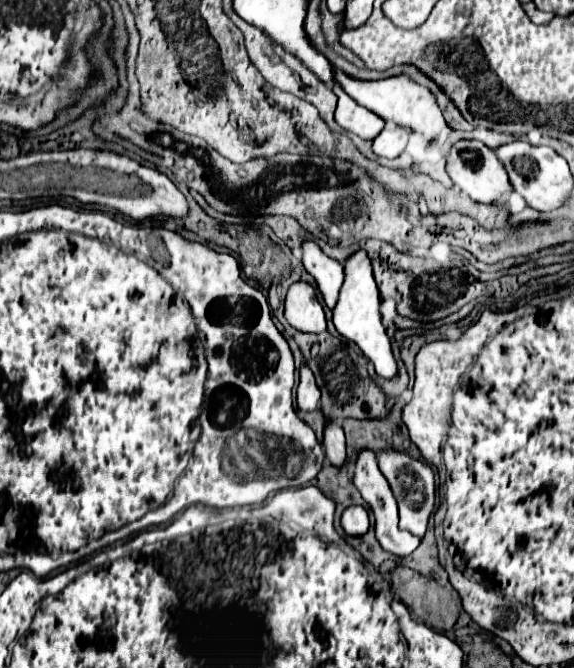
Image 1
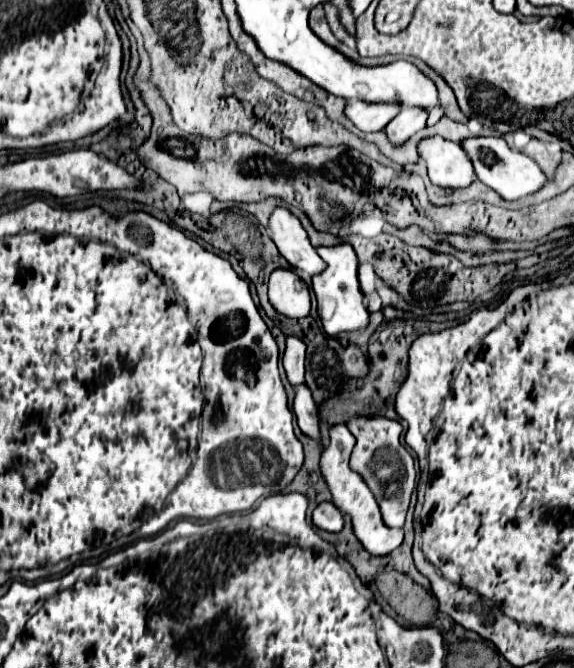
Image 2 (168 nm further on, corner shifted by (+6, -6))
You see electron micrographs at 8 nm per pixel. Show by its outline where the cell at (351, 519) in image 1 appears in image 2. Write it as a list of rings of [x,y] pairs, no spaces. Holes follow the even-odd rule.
[[[320,503],[312,513],[312,521],[316,527],[330,533],[340,533],[344,529],[344,515],[334,503]]]

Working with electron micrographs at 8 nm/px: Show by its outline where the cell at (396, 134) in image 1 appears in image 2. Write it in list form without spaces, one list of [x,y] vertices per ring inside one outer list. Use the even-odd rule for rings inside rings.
[[[404,107],[384,129],[388,141],[394,145],[394,147],[400,147],[404,145],[416,131],[424,129],[426,125],[426,117],[428,117],[428,111],[424,109],[412,109],[412,107]]]

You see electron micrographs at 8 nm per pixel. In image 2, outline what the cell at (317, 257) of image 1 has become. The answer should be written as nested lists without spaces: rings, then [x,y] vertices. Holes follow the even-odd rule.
[[[278,207],[270,217],[272,239],[280,251],[280,255],[296,269],[318,275],[324,271],[324,261],[308,241],[308,235],[300,221],[284,207]]]

